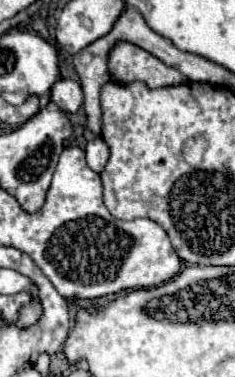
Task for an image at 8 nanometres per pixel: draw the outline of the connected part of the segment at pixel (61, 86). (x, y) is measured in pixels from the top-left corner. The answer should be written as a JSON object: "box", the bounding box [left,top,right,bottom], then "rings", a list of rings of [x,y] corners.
{"box":[50,80,82,114],"rings":[[[62,80],[54,84],[50,100],[66,114],[76,114],[82,108],[82,88],[74,80]]]}

